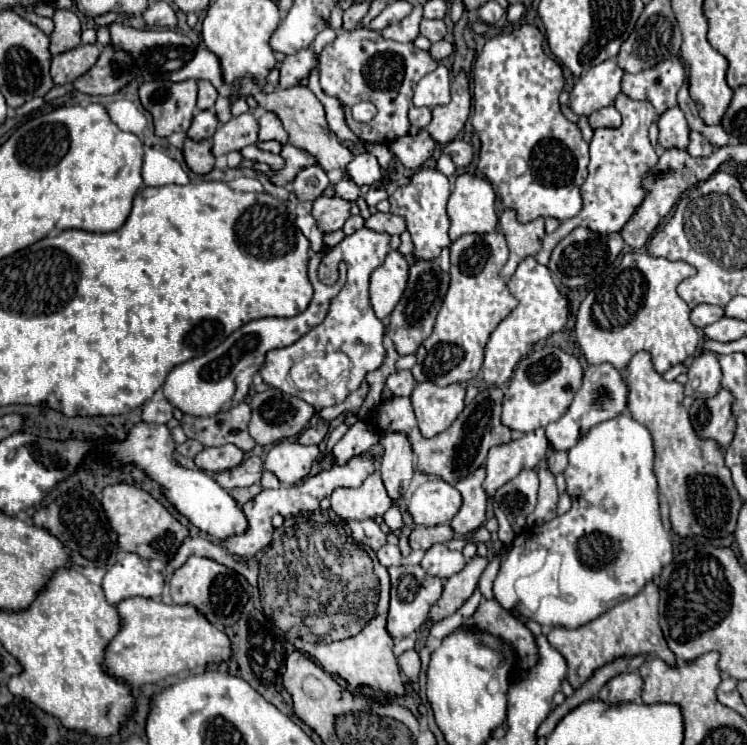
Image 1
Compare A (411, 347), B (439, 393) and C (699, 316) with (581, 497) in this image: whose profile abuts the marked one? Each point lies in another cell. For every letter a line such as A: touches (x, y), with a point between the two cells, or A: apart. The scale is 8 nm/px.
A: apart
B: apart
C: apart

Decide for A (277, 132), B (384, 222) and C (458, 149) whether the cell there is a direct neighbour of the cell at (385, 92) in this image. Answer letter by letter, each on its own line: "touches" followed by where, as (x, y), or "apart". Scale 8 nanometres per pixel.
A: apart
B: apart
C: apart

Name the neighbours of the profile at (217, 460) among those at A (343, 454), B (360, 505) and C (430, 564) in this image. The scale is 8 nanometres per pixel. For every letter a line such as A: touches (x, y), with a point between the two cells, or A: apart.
A: apart
B: apart
C: apart

